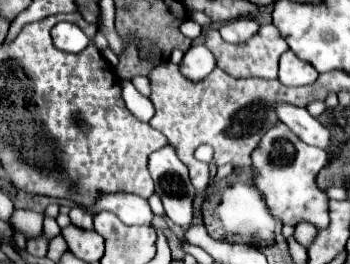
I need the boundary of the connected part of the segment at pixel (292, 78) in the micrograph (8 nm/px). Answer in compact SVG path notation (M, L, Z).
M292 51L282 53L280 57L280 71L278 79L286 87L304 87L318 79L318 73L312 65L300 61Z

